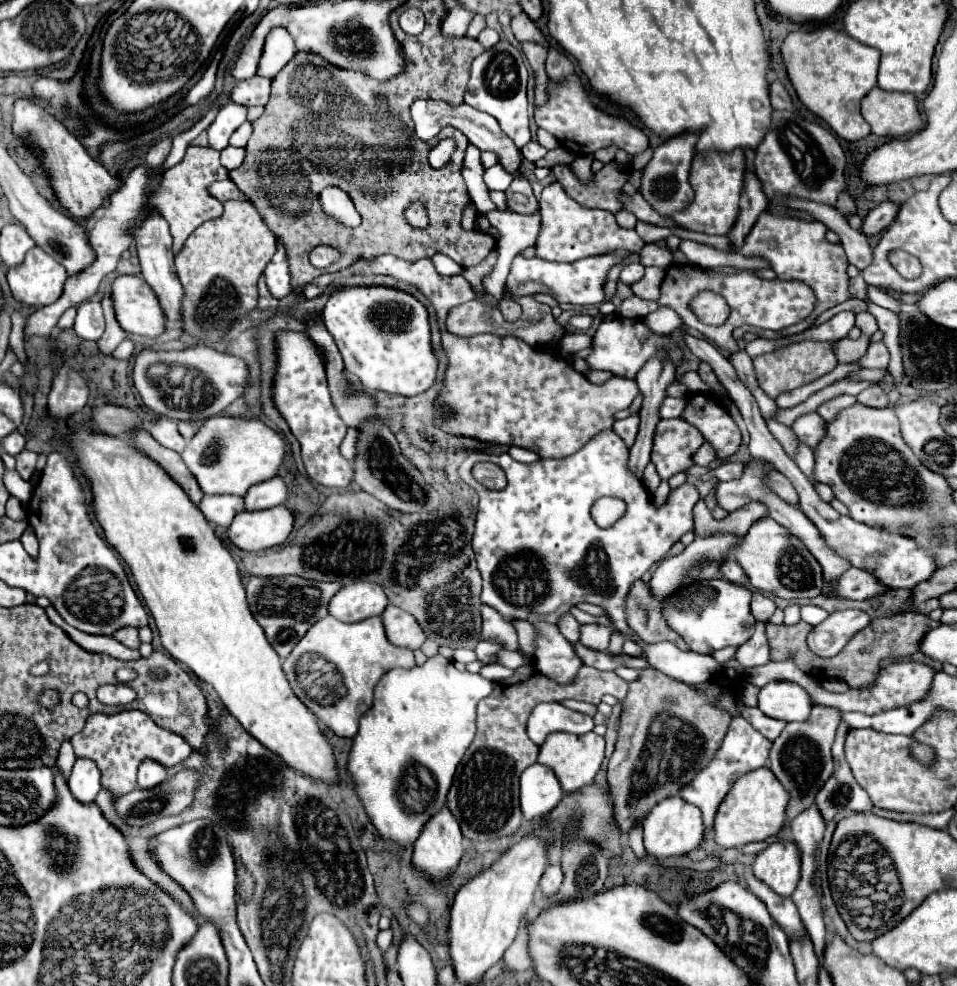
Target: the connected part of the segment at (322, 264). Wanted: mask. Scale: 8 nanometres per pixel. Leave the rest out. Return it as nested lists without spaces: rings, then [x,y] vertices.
[[[320,246],[314,250],[314,254],[310,254],[310,262],[316,266],[316,268],[326,268],[330,266],[334,260],[338,258],[338,252],[334,248],[328,248],[328,246]]]

